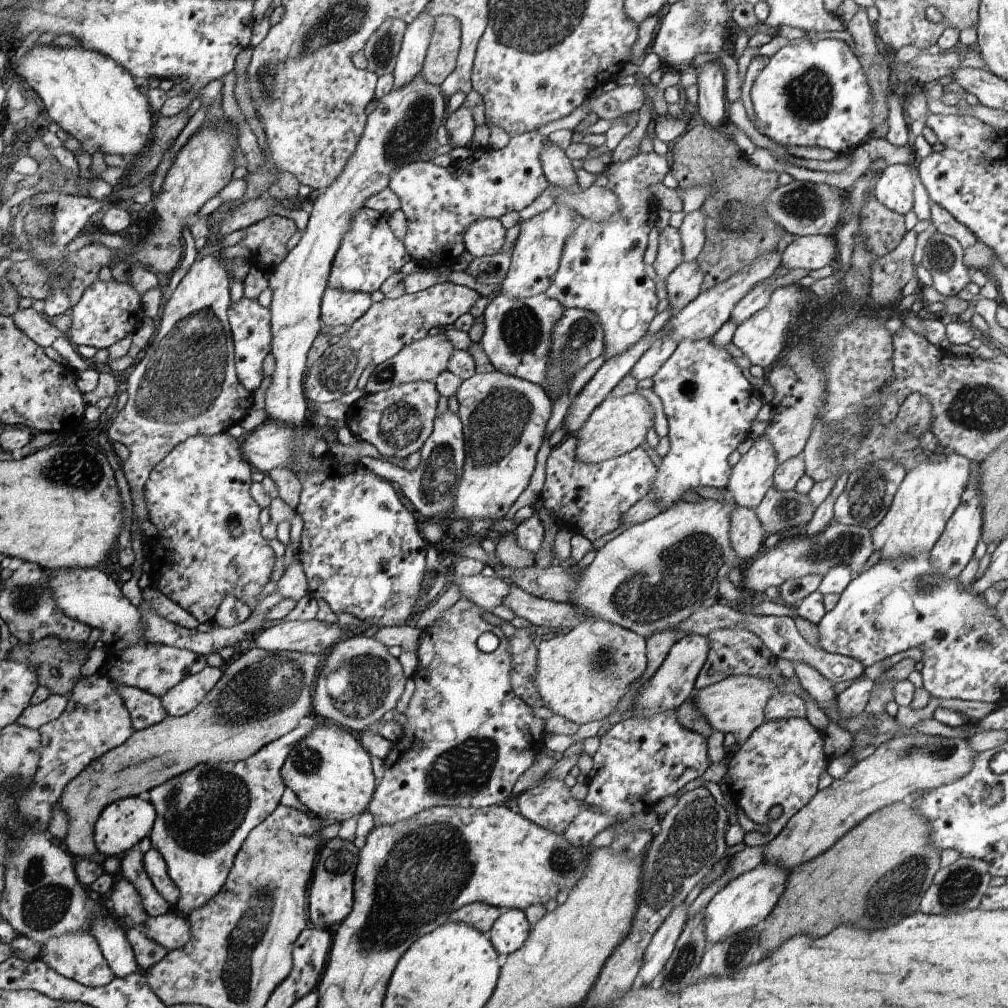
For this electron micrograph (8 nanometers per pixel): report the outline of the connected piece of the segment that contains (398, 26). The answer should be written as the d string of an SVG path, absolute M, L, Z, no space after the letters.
M388 17L370 36L364 48L370 72L376 76L394 72L406 27L403 20Z

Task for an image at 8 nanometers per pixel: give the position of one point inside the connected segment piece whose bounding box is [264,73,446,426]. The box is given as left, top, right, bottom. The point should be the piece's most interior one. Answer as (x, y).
(403, 126)

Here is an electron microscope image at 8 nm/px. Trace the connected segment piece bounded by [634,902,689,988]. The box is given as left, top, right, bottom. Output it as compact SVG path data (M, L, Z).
M685 902L684 906L676 906L664 925L655 933L654 940L651 941L647 952L644 953L643 968L639 970L639 974L635 978L635 988L650 986L654 982L654 978L665 968L686 924L688 907Z

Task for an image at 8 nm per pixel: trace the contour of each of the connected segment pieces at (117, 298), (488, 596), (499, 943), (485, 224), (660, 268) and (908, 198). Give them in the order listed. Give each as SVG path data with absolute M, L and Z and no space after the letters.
M116 279L108 282L96 280L80 298L80 302L70 308L70 313L72 328L66 333L66 338L76 346L85 344L98 350L110 348L119 340L132 336L143 317L140 294L132 288L130 282L121 283Z
M481 574L458 578L455 581L461 598L466 598L472 604L488 611L504 602L511 585L506 579L496 576L486 577Z
M509 909L492 925L488 935L495 945L495 949L506 956L520 950L527 942L528 919L526 912L518 909Z
M478 218L464 232L465 250L478 258L491 257L502 250L504 238L506 229L500 220Z
M667 225L659 232L658 254L653 263L656 280L664 283L668 274L683 262L683 256L679 229Z
M896 163L883 170L874 192L888 210L905 216L914 208L914 182L914 170L906 163Z

